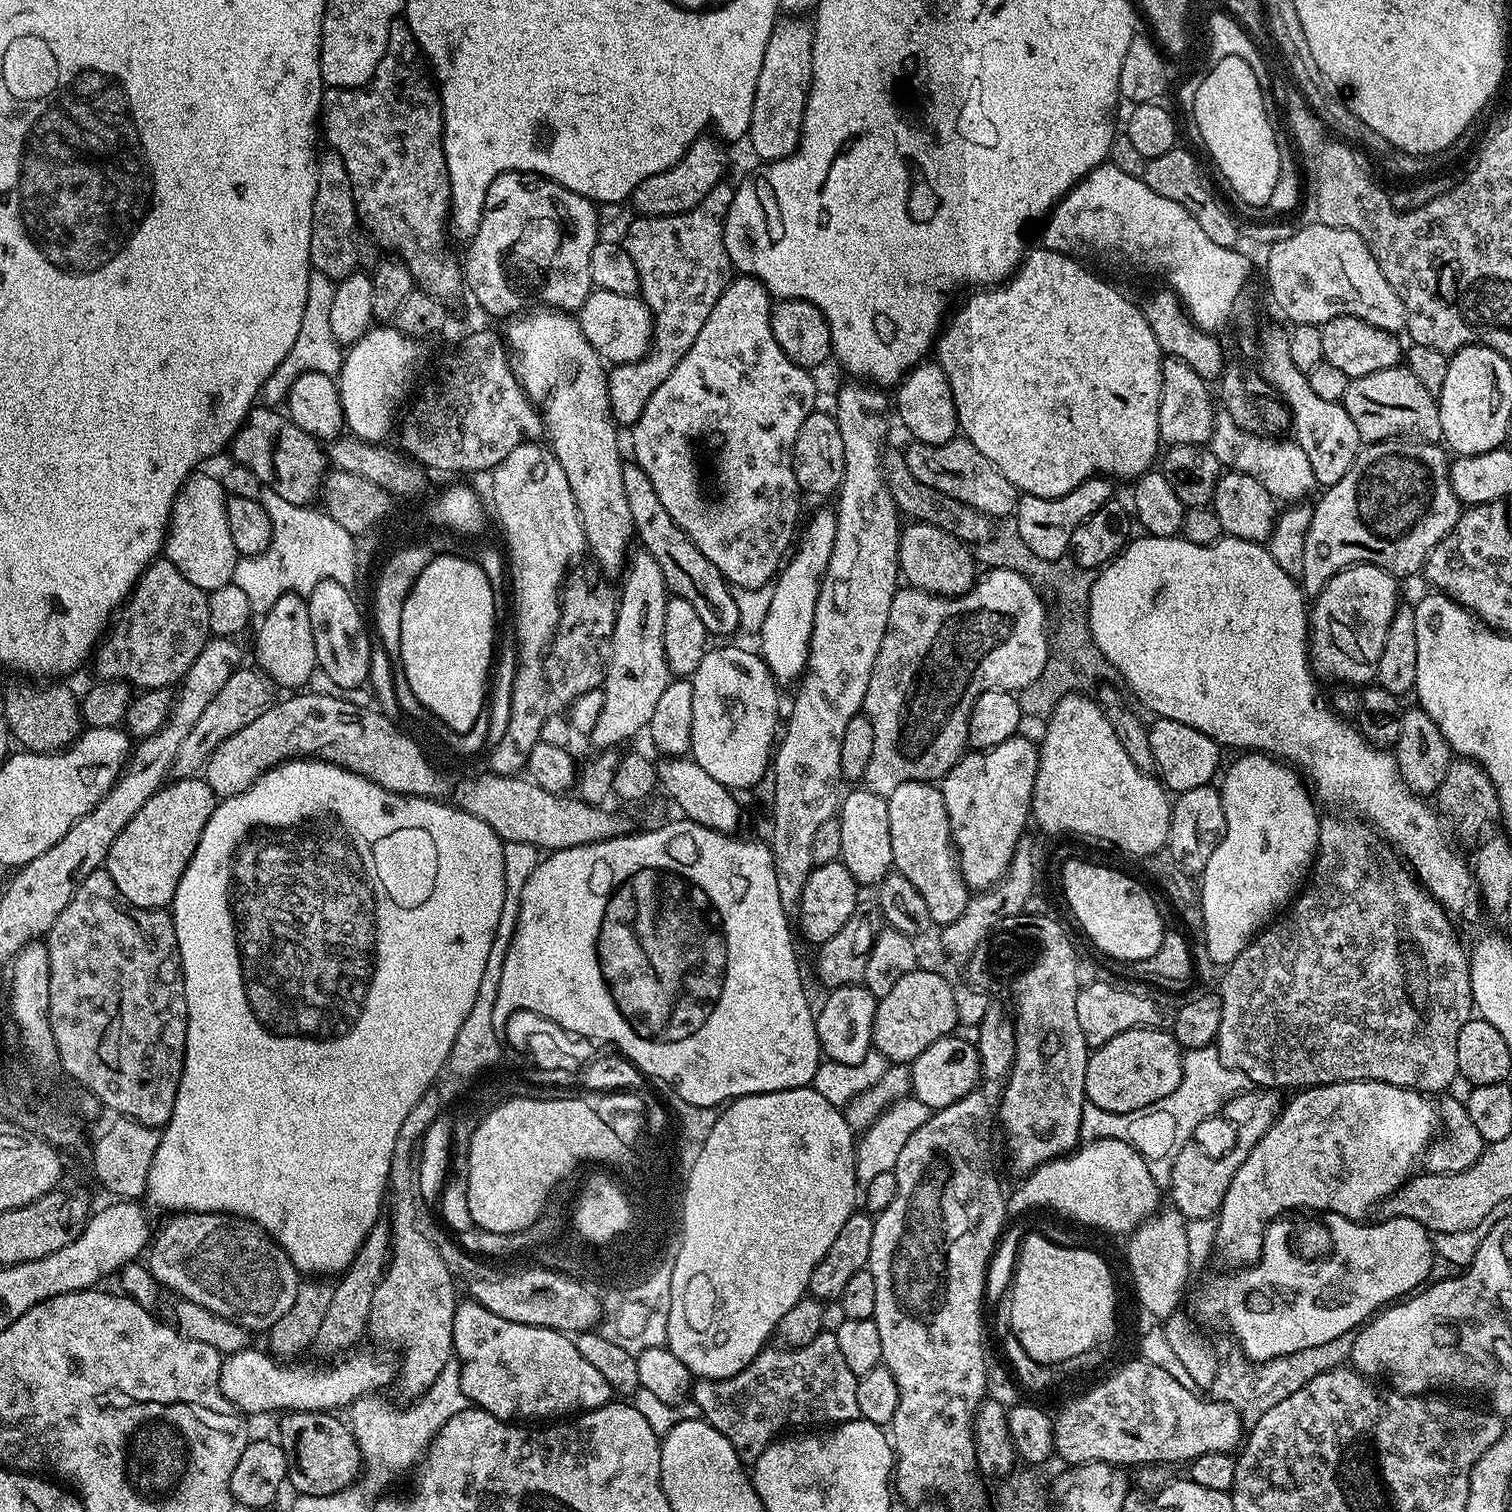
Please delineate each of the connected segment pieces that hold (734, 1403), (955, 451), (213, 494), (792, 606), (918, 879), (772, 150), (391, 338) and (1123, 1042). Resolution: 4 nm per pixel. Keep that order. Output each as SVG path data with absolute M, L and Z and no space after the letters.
M835 1331L819 1332L810 1342L800 1348L791 1346L764 1347L761 1352L738 1374L721 1380L697 1379L693 1383L690 1400L696 1403L699 1415L714 1430L718 1430L732 1443L738 1458L745 1465L755 1464L756 1459L766 1450L766 1446L777 1439L785 1430L796 1430L799 1424L824 1424L820 1426L835 1426L844 1424L847 1420L859 1420L861 1414L858 1408L857 1391L859 1379L846 1366L842 1349L838 1347Z
M957 438L945 444L912 442L909 445L904 452L904 461L918 482L926 482L926 486L934 486L942 490L942 494L950 494L950 498L958 498L958 502L966 502L966 506L974 506L974 510L982 510L993 518L1011 517L1015 513L1016 487L969 440Z
M204 471L190 473L178 490L172 503L172 517L168 520L162 552L167 560L178 566L178 570L182 570L189 582L210 593L232 583L238 553L230 535L230 526L226 523L228 496L220 484L219 475L211 476Z
M831 507L818 509L809 518L808 525L805 528L803 525L798 536L798 547L791 553L792 561L790 556L771 585L770 610L766 610L766 622L762 622L758 630L758 652L765 666L772 671L773 680L781 685L788 684L791 680L792 683L799 681L808 666L810 634L814 630L814 606L818 606L820 581L828 568L837 530L835 511Z
M927 780L902 782L886 798L890 814L890 850L892 867L913 883L930 910L933 925L943 926L962 918L970 899L968 883L960 873L956 846L952 842L952 827L944 795L935 783Z
M797 15L777 19L772 27L770 42L766 42L766 54L762 56L762 70L758 70L758 86L754 90L754 106L750 114L750 126L746 137L752 143L752 152L760 162L784 160L800 145L800 131L804 121L804 111L808 101L808 91L812 85L812 30L813 25Z
M376 326L347 349L338 373L338 387L344 423L355 439L380 442L391 430L396 407L405 403L408 387L416 376L416 363L420 360L420 348L416 344L419 343L413 337L404 335L395 326Z
M1163 1027L1135 1028L1110 1038L1088 1057L1084 1095L1087 1103L1114 1114L1142 1110L1166 1094L1174 1094L1184 1077L1184 1052L1171 1031Z

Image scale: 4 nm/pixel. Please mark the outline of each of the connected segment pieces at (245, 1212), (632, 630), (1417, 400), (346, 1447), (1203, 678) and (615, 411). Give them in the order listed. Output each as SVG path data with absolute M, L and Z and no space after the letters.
M293 758L283 761L275 768L262 772L242 794L223 797L217 803L215 810L202 830L202 838L198 838L196 852L190 858L186 870L176 887L176 893L170 905L174 930L178 938L180 951L180 969L184 972L184 993L186 994L186 1010L188 1011L188 1029L186 1030L186 1050L184 1051L184 1073L178 1082L178 1094L174 1098L174 1110L168 1123L160 1133L160 1145L154 1154L149 1168L146 1200L156 1208L161 1208L168 1214L181 1212L227 1212L229 1216L241 1216L252 1220L266 1229L273 1240L286 1250L290 1262L294 1262L296 1271L301 1274L315 1274L320 1278L332 1278L342 1274L354 1262L362 1242L367 1238L368 1231L381 1219L380 1207L385 1207L386 1193L389 1191L388 1175L392 1165L392 1155L396 1145L398 1130L402 1130L402 1122L406 1122L406 1114L418 1106L421 1098L436 1083L436 1075L442 1070L454 1044L462 1022L478 995L478 986L482 983L482 974L486 971L486 958L490 955L490 942L494 942L494 930L498 926L498 914L502 914L502 902L506 894L506 878L502 870L503 843L486 822L474 818L469 812L461 812L451 803L440 804L439 799L427 796L403 796L397 792L378 786L373 780L358 775L357 772L346 770L337 764L330 764L319 758Z
M636 551L631 553L622 576L624 589L618 592L612 653L602 685L604 701L590 734L596 750L616 748L623 740L643 733L650 718L654 718L658 697L666 691L670 679L662 642L662 630L666 630L666 602L670 599L668 583L664 581L662 566L654 562L650 553Z
M1397 366L1390 370L1378 370L1374 374L1351 377L1346 386L1346 394L1344 395L1342 403L1346 414L1350 414L1350 419L1354 421L1354 426L1358 426L1358 434L1360 435L1361 441L1367 442L1368 444L1377 444L1379 440L1395 440L1397 438L1415 438L1425 442L1436 442L1442 437L1442 418L1440 417L1440 405L1437 397L1432 396L1429 390L1426 390L1426 388L1422 386L1422 383L1418 382L1418 378L1414 376L1407 366Z
M290 1412L283 1417L280 1424L278 1443L288 1459L287 1483L292 1484L293 1493L302 1496L325 1496L338 1494L356 1483L362 1472L362 1445L352 1436L352 1429L348 1427L339 1415L332 1412Z
M1227 534L1221 535L1215 544L1207 544L1205 548L1194 542L1175 536L1146 536L1140 541L1131 542L1120 555L1116 556L1099 569L1093 579L1092 587L1087 589L1088 594L1088 621L1094 642L1098 650L1112 663L1113 669L1128 683L1128 688L1161 720L1186 722L1186 726L1194 726L1202 734L1206 734L1218 745L1236 750L1251 750L1263 752L1276 757L1281 762L1295 766L1306 777L1311 791L1317 801L1329 804L1332 808L1349 808L1357 817L1363 818L1393 849L1397 848L1405 856L1407 867L1411 869L1417 880L1427 888L1431 896L1444 907L1445 912L1453 917L1461 916L1464 920L1472 920L1482 912L1480 890L1476 887L1474 868L1452 849L1448 836L1444 833L1445 821L1438 815L1437 809L1428 805L1427 799L1416 795L1406 786L1400 777L1400 768L1396 764L1396 757L1391 751L1378 748L1370 743L1347 719L1343 719L1333 711L1327 703L1316 700L1316 684L1310 657L1308 655L1308 618L1309 605L1306 603L1306 593L1298 583L1297 577L1286 574L1281 570L1278 562L1270 558L1267 547L1254 540L1234 538Z
M721 182L690 210L680 212L676 216L640 216L624 232L622 243L626 254L634 262L634 270L638 270L640 279L639 297L652 313L652 343L647 354L632 364L615 365L608 372L608 390L612 406L612 419L617 425L631 426L642 414L654 390L670 378L670 370L682 362L682 358L694 346L698 334L702 334L702 326L710 318L710 310L714 310L714 302L722 298L728 283L734 279L732 259L726 250L724 241L724 219L732 205L733 185Z

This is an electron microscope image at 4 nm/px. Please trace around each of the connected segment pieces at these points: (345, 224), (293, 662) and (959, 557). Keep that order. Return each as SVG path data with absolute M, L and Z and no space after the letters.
M321 151L316 161L316 193L314 194L312 225L310 226L309 265L315 271L326 274L326 278L337 282L345 280L358 268L356 262L357 239L356 203L352 193L350 174L346 174L346 162L342 162L342 158L337 152Z
M287 592L282 598L278 598L278 602L274 602L274 606L270 606L268 612L263 613L259 617L260 625L256 628L256 660L259 671L263 672L273 685L280 684L284 690L296 690L304 684L312 676L312 671L317 671L316 651L314 650L314 634L310 630L310 610L308 609L308 601L303 595Z
M908 522L900 530L900 574L911 587L935 596L961 596L978 579L978 561L973 549L963 540L946 534L933 524Z

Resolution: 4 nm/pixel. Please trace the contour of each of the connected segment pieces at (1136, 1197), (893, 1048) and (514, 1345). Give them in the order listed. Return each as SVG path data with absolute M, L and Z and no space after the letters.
M1094 1140L1077 1147L1067 1156L1051 1160L1027 1175L1028 1180L1016 1193L1011 1193L1010 1204L1024 1208L1027 1204L1037 1204L1040 1208L1053 1208L1080 1224L1089 1224L1092 1228L1101 1228L1104 1232L1124 1232L1131 1234L1145 1220L1156 1215L1161 1207L1161 1185L1156 1183L1155 1176L1150 1174L1147 1162L1138 1155L1126 1142L1121 1140Z
M924 966L904 974L894 984L890 994L879 997L876 1002L872 1047L892 1064L911 1065L912 1061L938 1038L951 1036L958 1025L958 1006L955 1002L955 987L948 985L936 972L927 972Z
M471 1298L465 1300L465 1304L463 1301L456 1306L452 1323L452 1346L460 1369L460 1385L468 1401L475 1407L509 1422L548 1422L553 1418L564 1418L569 1414L600 1408L613 1399L614 1385L606 1382L606 1378L594 1370L592 1362L578 1350L571 1335L510 1322L506 1318L498 1318L498 1314L490 1314L486 1306Z

